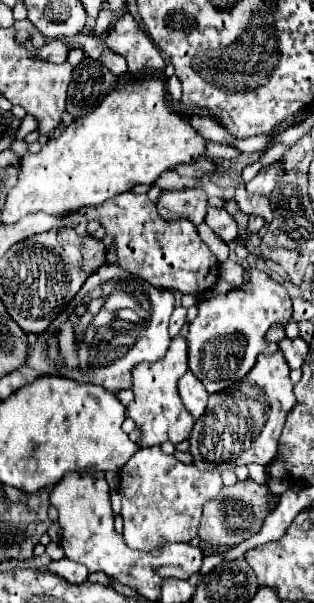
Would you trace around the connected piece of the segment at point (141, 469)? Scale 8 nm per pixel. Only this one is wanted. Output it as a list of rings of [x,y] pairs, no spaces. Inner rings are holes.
[[[147,447],[139,449],[121,469],[121,483],[119,483],[119,495],[121,495],[121,517],[125,521],[125,541],[133,549],[151,551],[163,543],[171,541],[191,541],[197,535],[201,509],[207,501],[215,499],[217,493],[223,489],[223,481],[219,473],[215,471],[199,471],[195,465],[183,465],[173,455],[161,453],[159,447]]]

